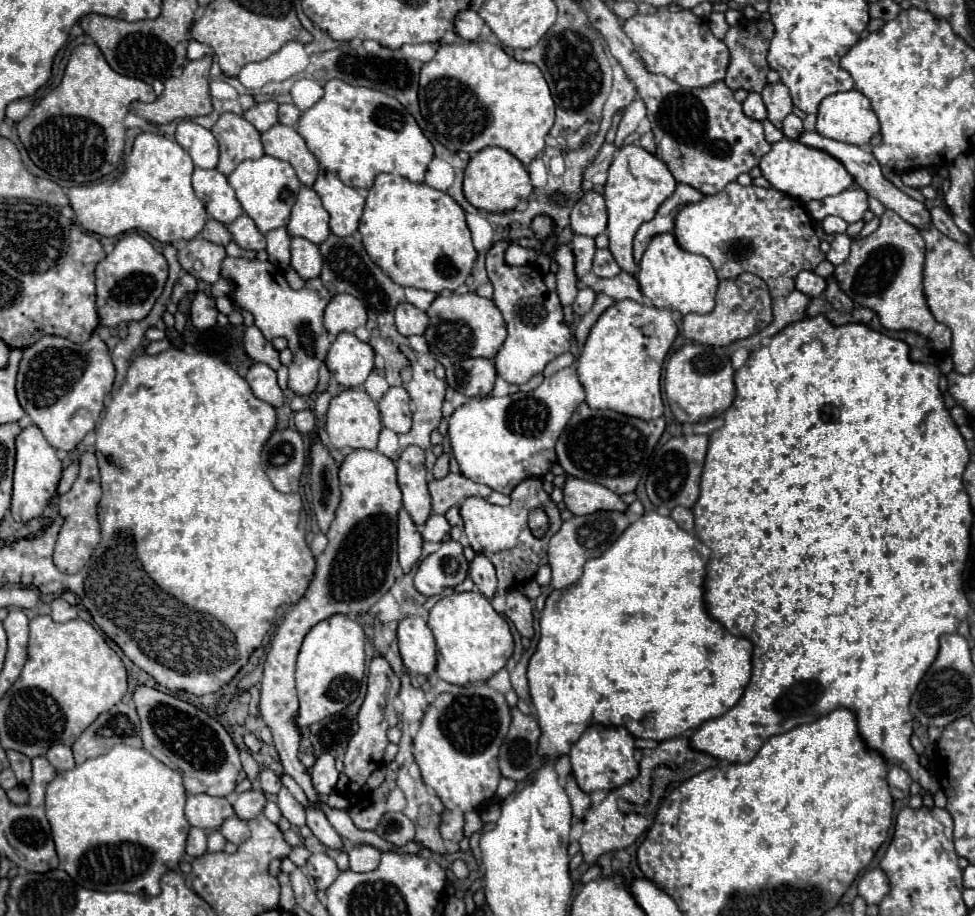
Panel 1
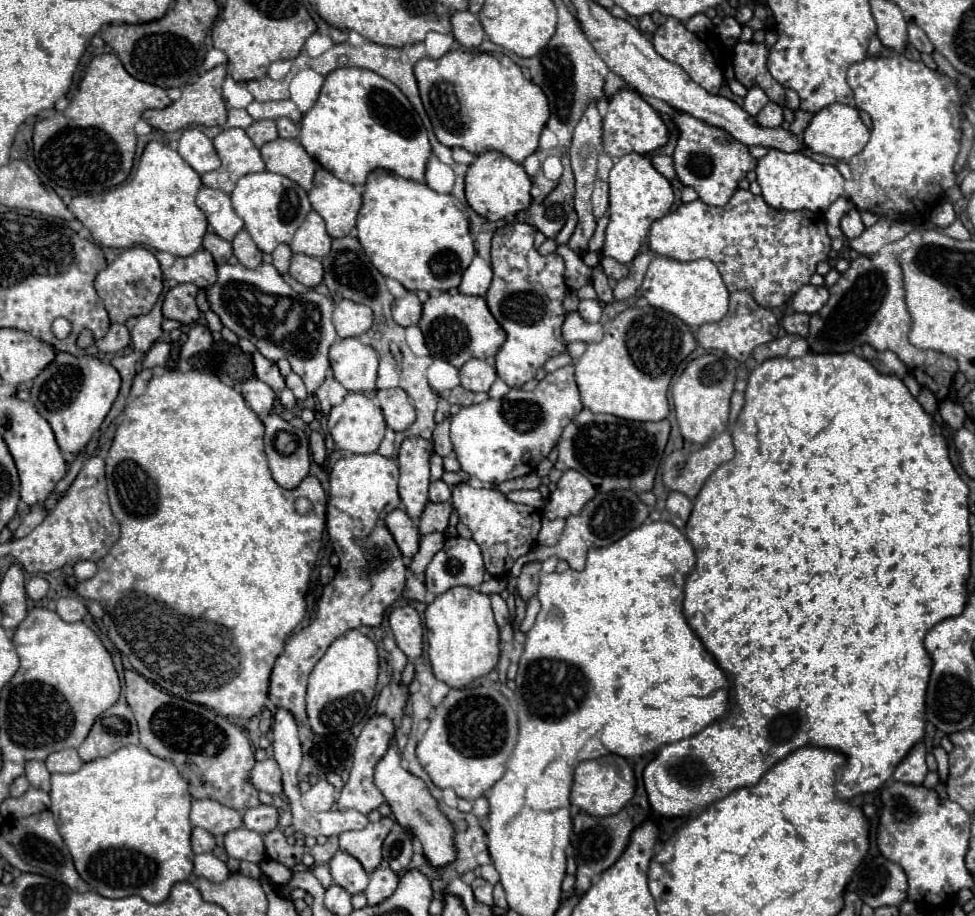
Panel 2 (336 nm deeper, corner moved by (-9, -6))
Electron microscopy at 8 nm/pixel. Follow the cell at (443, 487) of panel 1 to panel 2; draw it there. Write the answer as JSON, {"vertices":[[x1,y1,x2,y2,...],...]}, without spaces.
{"vertices":[[427,503,421,519,419,519,419,531,421,535,433,533,433,531,445,531,449,525,449,515,453,513,451,503]]}

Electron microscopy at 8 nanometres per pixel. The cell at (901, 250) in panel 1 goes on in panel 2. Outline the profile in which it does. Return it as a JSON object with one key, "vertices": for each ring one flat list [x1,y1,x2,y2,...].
{"vertices":[[891,253,859,255,851,261,849,269,839,277,839,281,829,287,829,301,825,307,811,317,811,329,807,343,813,353,847,353,863,343,869,343,877,351,893,351,911,369,921,387,927,389,947,389,953,375,957,373,957,361,931,351,917,349,909,343,911,315,905,303,903,271,899,259]]}

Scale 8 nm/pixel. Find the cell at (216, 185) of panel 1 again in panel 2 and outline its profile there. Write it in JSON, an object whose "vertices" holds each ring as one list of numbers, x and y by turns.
{"vertices":[[203,185,197,195,197,207,207,215,211,229,227,241,233,241,243,229,243,219,233,211,231,197,219,189]]}

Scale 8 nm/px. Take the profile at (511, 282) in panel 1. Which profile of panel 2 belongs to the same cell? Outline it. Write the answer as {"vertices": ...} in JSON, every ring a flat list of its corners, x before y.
{"vertices":[[527,223,501,227,493,235,493,283,485,301,497,323,507,333,507,341,495,357,495,367,497,375,509,387,521,387,535,377,537,369,541,369,547,359,567,353,567,345,561,337,561,325,565,319,563,259,557,253,541,257,533,247,533,235,535,227]]}

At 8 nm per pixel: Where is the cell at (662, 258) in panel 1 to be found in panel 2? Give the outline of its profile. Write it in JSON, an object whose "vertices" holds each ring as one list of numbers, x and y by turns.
{"vertices":[[657,255,643,279,641,295,647,299,651,307,659,307,675,317,679,317,689,327,699,327,705,323,717,323,727,313,729,305,729,291,715,267,709,259,697,261,675,261,663,255]]}

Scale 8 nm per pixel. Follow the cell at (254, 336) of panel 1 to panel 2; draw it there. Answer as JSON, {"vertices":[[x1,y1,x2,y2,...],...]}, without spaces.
{"vertices":[[253,351,253,365,255,365,255,375,257,379,265,381,267,385,271,385,277,393,285,389,285,379,279,373,279,367,275,361,263,357,259,351]]}

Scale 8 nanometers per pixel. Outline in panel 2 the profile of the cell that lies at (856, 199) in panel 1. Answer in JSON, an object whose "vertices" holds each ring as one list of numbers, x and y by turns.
{"vertices":[[851,209,843,219,841,219,841,231,845,233,847,239,855,239,865,231,865,225,861,221,861,215,857,209]]}

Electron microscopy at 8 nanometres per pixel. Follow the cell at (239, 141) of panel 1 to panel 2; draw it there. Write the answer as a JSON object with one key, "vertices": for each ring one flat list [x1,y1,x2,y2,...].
{"vertices":[[239,127,225,129,213,139,213,145,221,159,221,167,201,177,203,185,207,187,215,187,225,193,231,193,239,177,265,169,261,153,251,143,245,129]]}

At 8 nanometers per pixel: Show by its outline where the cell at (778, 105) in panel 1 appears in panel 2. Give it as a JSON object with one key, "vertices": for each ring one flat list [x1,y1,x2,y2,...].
{"vertices":[[769,101,763,111,757,115,757,121,763,127,779,127,783,123,783,109,775,101]]}

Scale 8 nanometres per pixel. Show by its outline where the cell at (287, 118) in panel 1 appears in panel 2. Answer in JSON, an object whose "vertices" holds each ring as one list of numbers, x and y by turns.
{"vertices":[[287,117,277,119,277,131,279,131,279,137,283,137,283,139,297,139,299,137,299,127]]}

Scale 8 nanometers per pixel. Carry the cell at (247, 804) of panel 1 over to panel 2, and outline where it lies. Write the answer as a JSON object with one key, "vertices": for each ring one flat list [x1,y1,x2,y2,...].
{"vertices":[[257,805,243,813,243,825,257,833,267,833,277,827,279,813,273,805]]}

